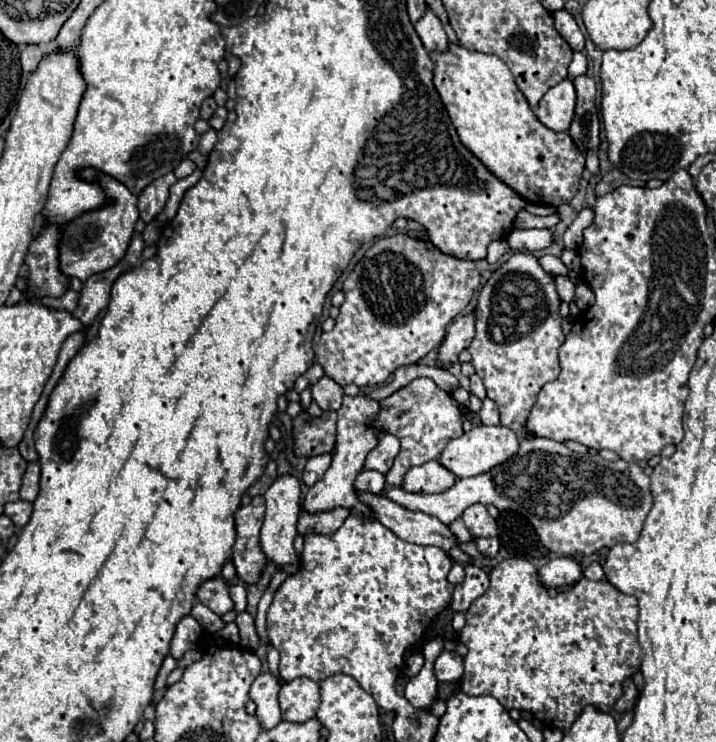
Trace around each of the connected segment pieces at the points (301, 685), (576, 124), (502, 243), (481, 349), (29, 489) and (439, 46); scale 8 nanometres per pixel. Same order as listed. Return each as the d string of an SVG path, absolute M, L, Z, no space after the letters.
M308 677L284 683L278 695L282 719L292 723L304 723L312 719L320 707L320 683Z
M580 75L574 79L574 87L578 93L576 115L570 125L570 137L574 145L582 151L594 151L600 147L600 119L596 109L596 83L588 75Z
M498 239L498 241L492 241L490 245L488 245L488 257L486 257L486 261L488 263L496 263L504 253L508 253L510 251L510 245L506 245L506 239Z
M524 251L510 255L510 259L492 273L478 295L478 305L474 309L476 337L468 351L488 397L496 401L500 409L502 425L516 433L524 429L538 391L548 381L558 379L562 371L558 361L558 349L564 341L560 303L554 277L538 265L532 253Z
M28 463L28 469L26 469L24 479L22 479L20 499L34 501L38 497L38 481L40 481L40 465L38 463Z
M426 7L424 17L418 23L414 23L414 29L416 29L418 37L422 39L422 43L424 43L424 47L428 51L446 51L448 37L446 37L446 33L442 29L440 19L432 13L430 7Z

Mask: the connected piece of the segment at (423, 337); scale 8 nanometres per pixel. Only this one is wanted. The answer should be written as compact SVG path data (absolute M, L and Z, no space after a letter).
M398 233L398 235L390 235L390 237L382 237L378 239L368 251L366 255L356 263L356 267L350 271L348 279L344 281L344 293L346 293L346 301L340 305L340 315L336 317L336 325L330 333L322 333L320 335L320 341L316 345L316 361L322 365L324 369L324 375L330 377L332 381L338 381L338 385L346 387L350 383L358 385L358 387L368 387L368 385L380 385L384 383L394 371L396 367L400 365L410 365L410 363L416 363L418 359L422 359L424 355L428 355L432 349L436 349L442 339L446 335L446 327L448 323L460 315L464 311L464 307L470 303L472 295L474 295L474 289L480 285L480 273L474 265L474 261L470 259L460 259L460 257L454 257L454 255L446 255L442 251L438 251L430 241L418 241L418 239L412 239L404 233Z

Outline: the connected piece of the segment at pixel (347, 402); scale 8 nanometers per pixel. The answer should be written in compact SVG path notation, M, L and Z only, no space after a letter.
M344 397L342 407L338 409L338 439L336 439L336 449L334 449L334 459L330 469L324 473L324 477L320 481L316 481L310 491L306 493L304 499L304 509L310 513L318 513L318 511L330 511L334 507L346 507L352 509L356 507L358 511L362 511L366 517L374 517L366 505L362 505L356 495L354 495L354 479L356 475L364 469L364 461L368 457L368 453L378 445L382 429L378 429L376 419L378 413L382 409L382 403L372 399L372 397Z

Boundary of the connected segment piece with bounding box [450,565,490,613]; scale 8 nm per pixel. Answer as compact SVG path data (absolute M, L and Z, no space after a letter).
M466 565L466 579L454 587L454 595L452 595L452 611L454 613L466 613L468 607L472 605L472 601L476 601L486 589L488 589L488 575L474 565Z

